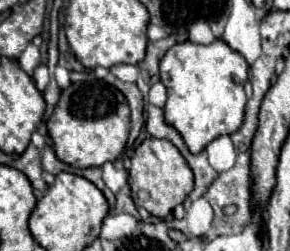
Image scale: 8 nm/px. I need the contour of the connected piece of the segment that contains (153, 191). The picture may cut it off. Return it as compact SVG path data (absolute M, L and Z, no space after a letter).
M146 138L136 148L130 166L130 180L132 180L132 198L136 206L146 208L152 216L158 218L168 216L178 204L184 202L184 198L194 188L194 176L188 162L178 152L178 148L164 138Z

